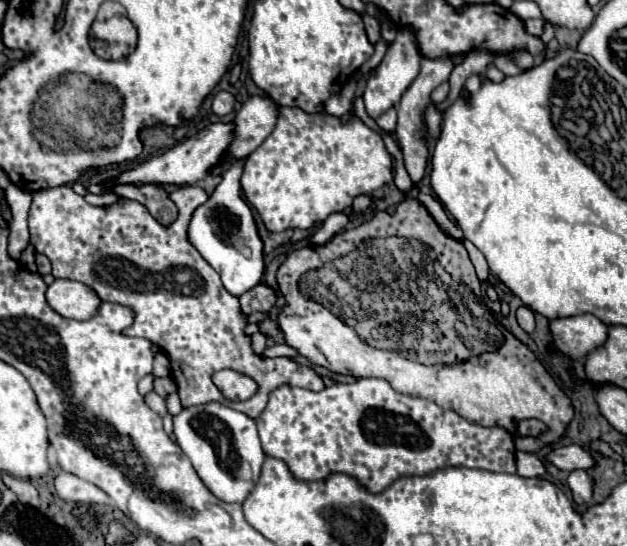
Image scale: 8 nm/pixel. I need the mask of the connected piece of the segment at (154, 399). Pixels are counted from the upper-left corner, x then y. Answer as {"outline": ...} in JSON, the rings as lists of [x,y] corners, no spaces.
{"outline":[[[154,391],[148,393],[144,397],[145,402],[147,405],[157,412],[161,417],[164,417],[167,413],[167,407],[165,400],[160,397],[158,394],[156,394]]]}

